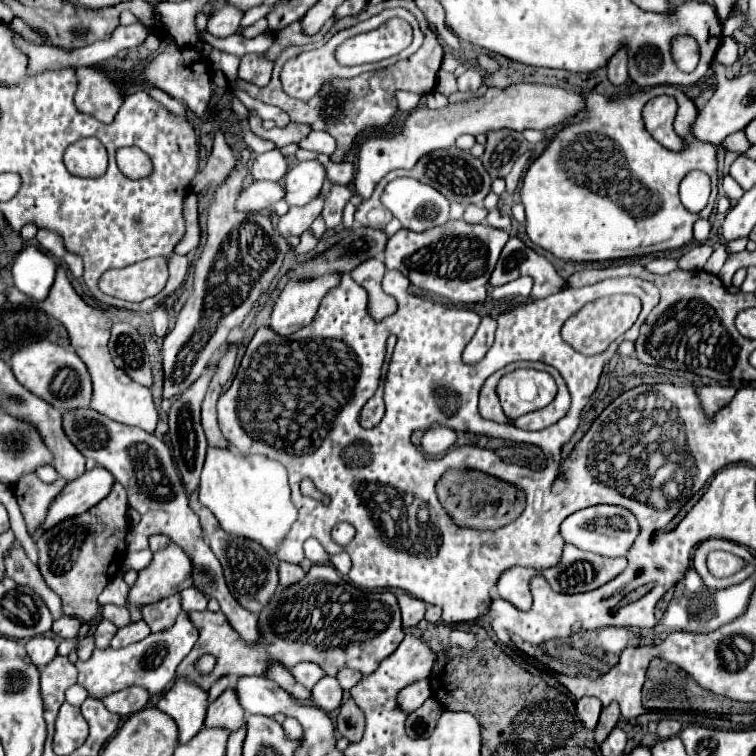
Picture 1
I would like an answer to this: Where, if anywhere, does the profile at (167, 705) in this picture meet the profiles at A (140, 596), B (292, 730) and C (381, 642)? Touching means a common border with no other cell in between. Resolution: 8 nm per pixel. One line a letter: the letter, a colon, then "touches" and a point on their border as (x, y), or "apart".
A: apart
B: apart
C: touches (193, 682)

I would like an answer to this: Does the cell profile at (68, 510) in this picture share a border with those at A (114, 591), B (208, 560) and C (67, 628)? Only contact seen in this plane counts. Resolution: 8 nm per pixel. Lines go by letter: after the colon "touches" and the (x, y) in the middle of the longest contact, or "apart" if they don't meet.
A: apart
B: touches (108, 471)
C: apart

